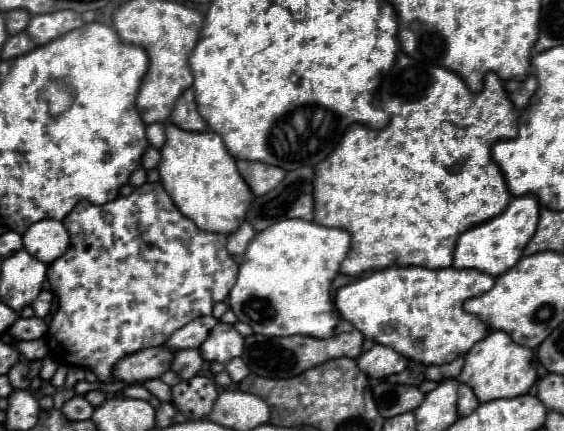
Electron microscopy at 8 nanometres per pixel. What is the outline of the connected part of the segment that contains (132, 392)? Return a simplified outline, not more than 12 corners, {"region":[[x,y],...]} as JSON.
{"region":[[129,386],[123,394],[127,398],[149,400],[151,392],[145,386]]}

